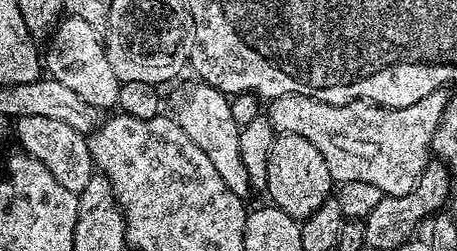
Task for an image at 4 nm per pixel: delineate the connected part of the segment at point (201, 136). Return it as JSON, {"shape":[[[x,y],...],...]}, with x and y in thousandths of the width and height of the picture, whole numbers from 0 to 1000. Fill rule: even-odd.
{"shape":[[[449,335],[431,339],[418,351],[416,378],[392,414],[385,482],[394,494],[394,510],[403,510],[403,526],[411,526],[420,574],[429,574],[429,590],[438,590],[438,606],[446,606],[455,637],[464,637],[473,685],[481,685],[481,717],[490,717],[490,733],[499,733],[499,749],[508,749],[508,765],[516,765],[521,789],[545,793],[551,745],[543,669],[534,669],[525,637],[525,542],[521,538],[525,506],[508,470],[505,394],[473,351]]]}

